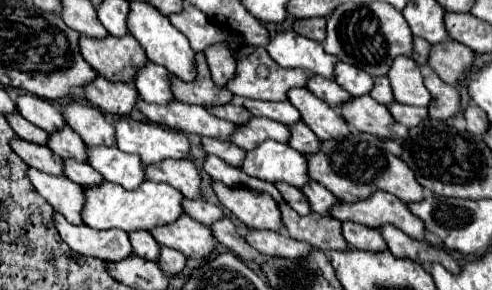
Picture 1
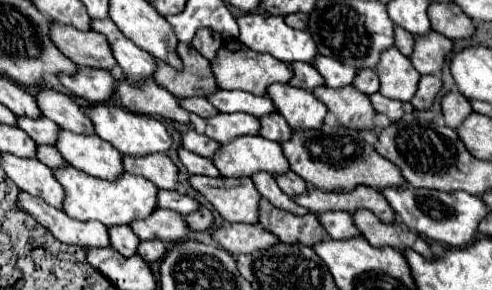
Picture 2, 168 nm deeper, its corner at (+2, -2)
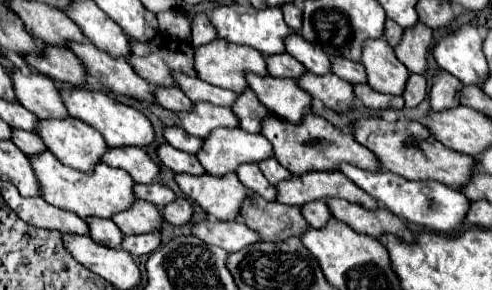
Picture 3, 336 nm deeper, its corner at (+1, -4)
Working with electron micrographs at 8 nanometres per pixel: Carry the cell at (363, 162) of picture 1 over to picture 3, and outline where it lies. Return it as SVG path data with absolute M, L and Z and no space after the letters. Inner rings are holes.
M309 113L299 125L287 123L271 115L271 119L263 123L261 133L271 141L275 159L297 177L309 171L337 171L339 163L355 163L355 167L363 167L365 171L379 171L379 161L367 147L355 141L351 133L343 133L341 129L333 127L329 121L319 119L313 113Z

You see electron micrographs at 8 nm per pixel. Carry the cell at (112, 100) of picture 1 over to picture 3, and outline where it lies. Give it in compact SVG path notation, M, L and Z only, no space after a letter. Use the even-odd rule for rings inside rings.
M45 45L43 49L43 55L27 55L25 61L49 79L69 83L71 87L83 87L87 83L87 71L83 67L83 61L77 59L73 51L51 45Z

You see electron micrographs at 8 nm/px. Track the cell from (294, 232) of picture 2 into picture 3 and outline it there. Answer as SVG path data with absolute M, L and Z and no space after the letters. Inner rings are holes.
M249 191L247 199L243 201L241 215L245 225L255 229L263 241L285 241L289 237L301 237L309 223L301 215L299 207L283 205L279 201L267 203L261 195Z

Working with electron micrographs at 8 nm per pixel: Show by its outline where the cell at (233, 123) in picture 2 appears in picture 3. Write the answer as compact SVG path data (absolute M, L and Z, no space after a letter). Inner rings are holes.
M195 103L193 111L179 113L181 127L199 139L207 139L207 135L217 127L239 127L237 115L227 107L215 107L211 103Z

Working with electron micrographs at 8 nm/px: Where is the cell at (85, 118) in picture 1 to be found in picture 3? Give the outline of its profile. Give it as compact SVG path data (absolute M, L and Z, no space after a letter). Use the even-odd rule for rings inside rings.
M19 69L11 75L19 103L39 119L67 119L69 113L53 81L41 73L23 75Z

